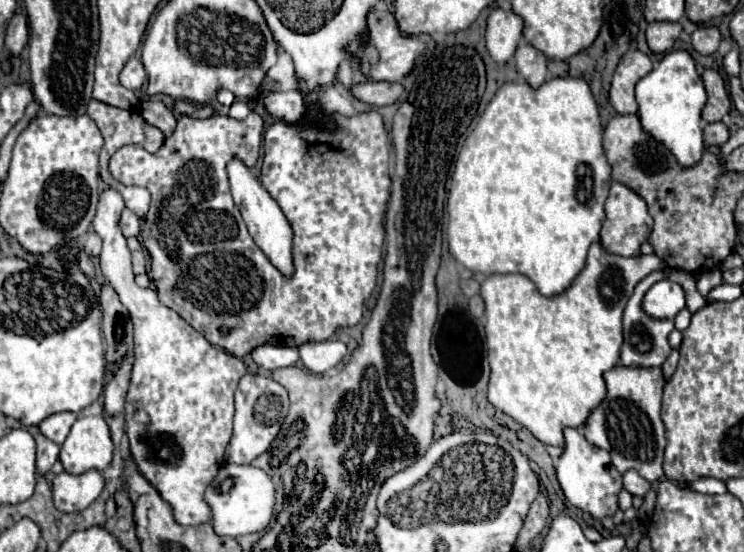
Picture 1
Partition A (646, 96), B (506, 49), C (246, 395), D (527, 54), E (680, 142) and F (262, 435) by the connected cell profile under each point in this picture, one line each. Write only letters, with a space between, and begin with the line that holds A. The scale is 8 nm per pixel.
A E
B
C F
D

